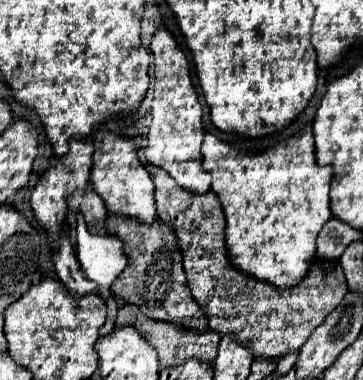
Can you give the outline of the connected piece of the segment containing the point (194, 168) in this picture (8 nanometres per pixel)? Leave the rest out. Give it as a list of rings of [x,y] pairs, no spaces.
[[[159,26],[151,38],[151,52],[155,56],[155,92],[153,92],[153,106],[151,106],[151,126],[147,134],[147,162],[167,170],[175,182],[191,192],[207,192],[211,186],[209,172],[203,170],[201,162],[201,140],[203,140],[203,108],[199,104],[189,60],[183,48],[177,44],[175,36],[165,28]]]

